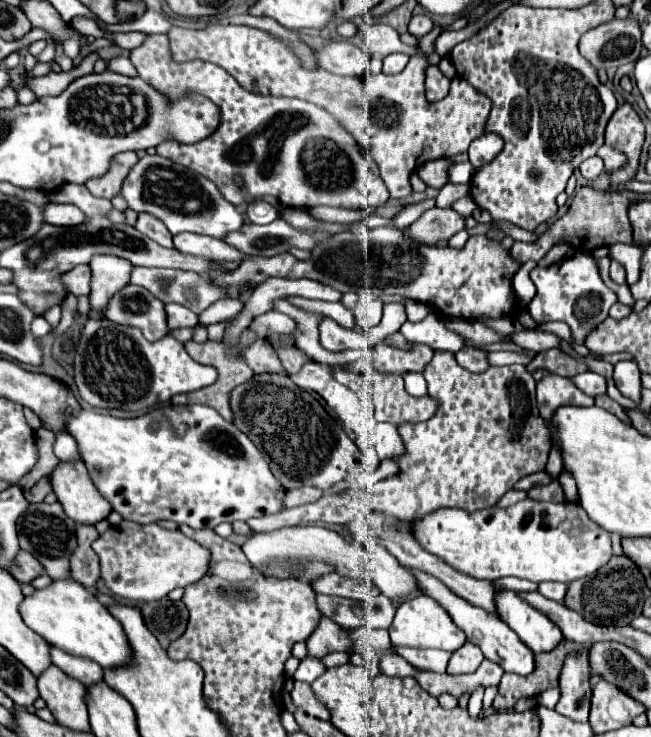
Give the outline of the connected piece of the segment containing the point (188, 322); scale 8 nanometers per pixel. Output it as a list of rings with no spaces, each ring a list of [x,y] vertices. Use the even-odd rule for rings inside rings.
[[[165,304],[165,312],[167,312],[167,324],[171,330],[175,328],[193,328],[199,320],[197,320],[197,314],[191,312],[189,308],[181,306],[181,304]]]

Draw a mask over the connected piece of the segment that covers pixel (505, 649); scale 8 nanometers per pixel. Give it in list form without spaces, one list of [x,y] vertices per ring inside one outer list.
[[[411,570],[419,582],[419,586],[423,588],[423,592],[431,598],[435,598],[453,618],[453,622],[467,634],[467,640],[469,642],[475,642],[481,650],[483,650],[483,656],[495,664],[499,664],[505,672],[513,672],[513,674],[519,674],[519,676],[527,676],[535,670],[535,656],[533,652],[519,640],[519,636],[503,622],[499,620],[497,616],[485,612],[483,608],[477,608],[473,604],[469,604],[467,600],[455,596],[453,592],[449,592],[447,586],[443,586],[437,578],[429,576],[429,574],[423,574],[419,570]]]

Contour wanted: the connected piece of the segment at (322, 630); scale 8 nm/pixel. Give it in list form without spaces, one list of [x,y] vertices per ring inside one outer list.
[[[323,618],[317,630],[307,640],[307,648],[311,656],[327,656],[331,652],[351,652],[351,638],[347,638],[347,630],[329,618]]]

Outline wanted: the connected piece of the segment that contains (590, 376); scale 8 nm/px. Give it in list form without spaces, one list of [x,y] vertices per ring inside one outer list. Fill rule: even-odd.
[[[583,372],[571,378],[571,382],[575,382],[575,386],[579,390],[583,390],[587,396],[597,396],[605,392],[605,378],[601,378],[595,372]]]

